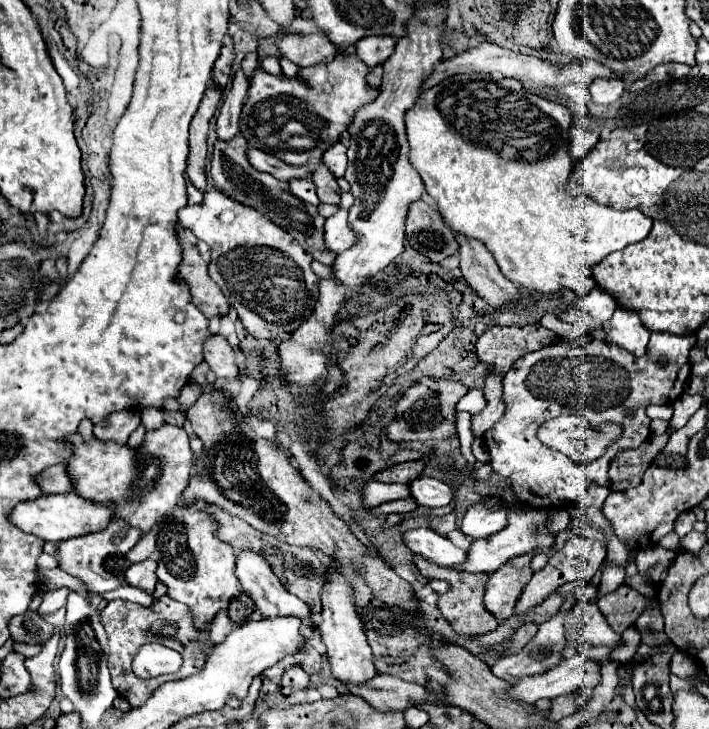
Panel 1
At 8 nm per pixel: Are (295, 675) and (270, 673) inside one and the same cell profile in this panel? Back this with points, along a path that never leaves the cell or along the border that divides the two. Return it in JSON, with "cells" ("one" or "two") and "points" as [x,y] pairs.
{"cells":"two","points":[[279,685],[285,669],[299,663]]}

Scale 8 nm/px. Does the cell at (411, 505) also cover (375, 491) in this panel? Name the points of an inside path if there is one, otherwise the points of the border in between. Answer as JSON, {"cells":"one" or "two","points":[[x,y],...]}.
{"cells":"two","points":[[372,508],[389,501],[407,499],[411,496]]}

